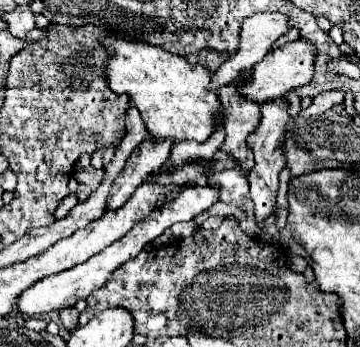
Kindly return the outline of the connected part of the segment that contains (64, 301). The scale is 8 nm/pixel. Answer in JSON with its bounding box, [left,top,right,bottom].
[18,185,220,317]

